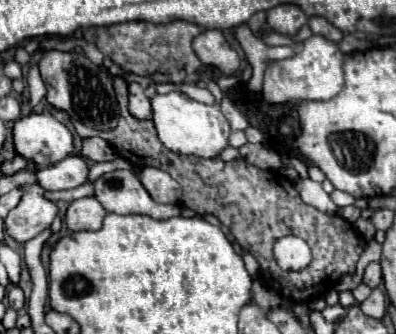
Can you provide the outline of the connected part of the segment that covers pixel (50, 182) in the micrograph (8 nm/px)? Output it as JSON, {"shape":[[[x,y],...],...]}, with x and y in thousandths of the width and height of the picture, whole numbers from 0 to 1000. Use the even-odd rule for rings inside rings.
{"shape":[[[177,467],[157,485],[91,515],[111,569],[177,569],[222,539],[222,491],[207,467]]]}

